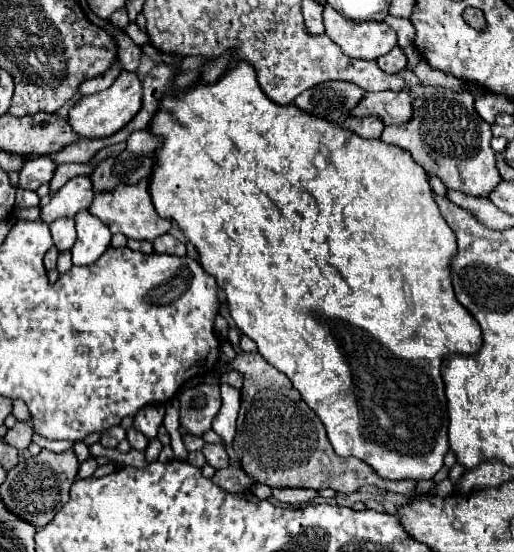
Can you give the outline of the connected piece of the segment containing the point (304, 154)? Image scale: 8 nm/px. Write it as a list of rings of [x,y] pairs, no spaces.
[[[239,61],[215,83],[197,81],[193,87],[167,93],[145,131],[161,139],[161,147],[153,151],[155,167],[149,175],[149,193],[159,217],[179,223],[183,235],[195,245],[203,271],[215,277],[217,285],[225,291],[235,325],[257,343],[267,363],[287,375],[303,401],[317,413],[335,453],[363,459],[383,479],[431,479],[443,467],[443,457],[449,451],[449,417],[445,413],[443,379],[439,373],[441,363],[449,353],[477,353],[483,337],[479,323],[455,299],[451,283],[451,259],[457,255],[455,233],[437,207],[425,169],[413,161],[409,151],[397,145],[383,143],[381,139],[363,139],[295,105],[279,105],[267,99],[263,89],[259,89],[255,67],[247,61]]]

